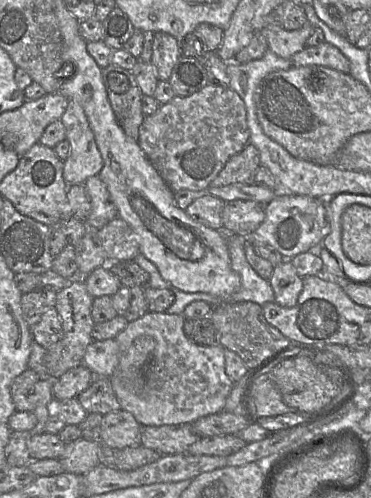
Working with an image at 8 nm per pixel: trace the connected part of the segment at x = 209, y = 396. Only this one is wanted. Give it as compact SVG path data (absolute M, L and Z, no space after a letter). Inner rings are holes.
M146 312L137 320L129 322L115 338L121 354L125 353L139 336L150 336L155 340L155 349L145 369L146 387L143 394L136 395L121 384L118 367L116 373L109 378L121 409L131 413L141 426L193 424L201 417L224 410L234 384L225 372L224 348L202 347L191 342L184 334L184 320L182 314Z

